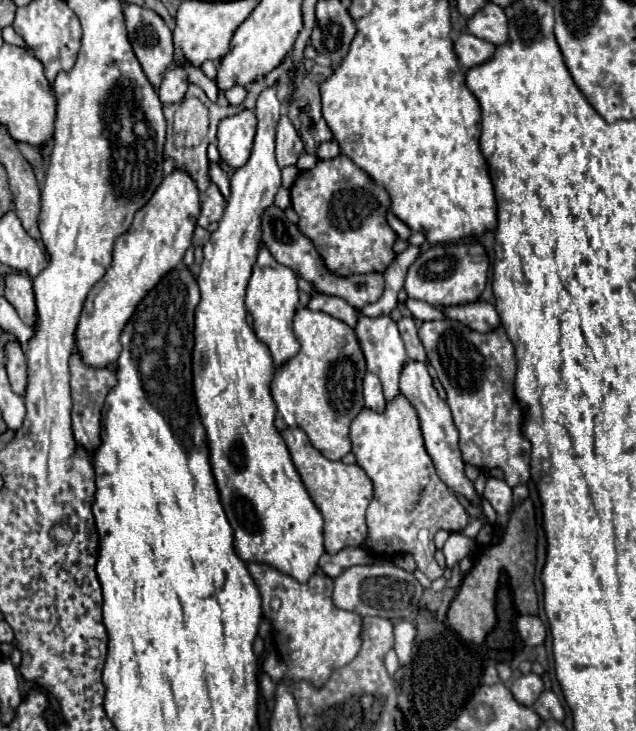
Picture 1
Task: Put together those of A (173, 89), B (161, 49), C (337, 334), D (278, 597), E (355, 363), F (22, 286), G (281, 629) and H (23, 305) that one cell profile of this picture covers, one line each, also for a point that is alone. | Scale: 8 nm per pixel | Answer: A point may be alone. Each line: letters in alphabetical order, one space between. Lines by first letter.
A
B
C E
D G
F H

